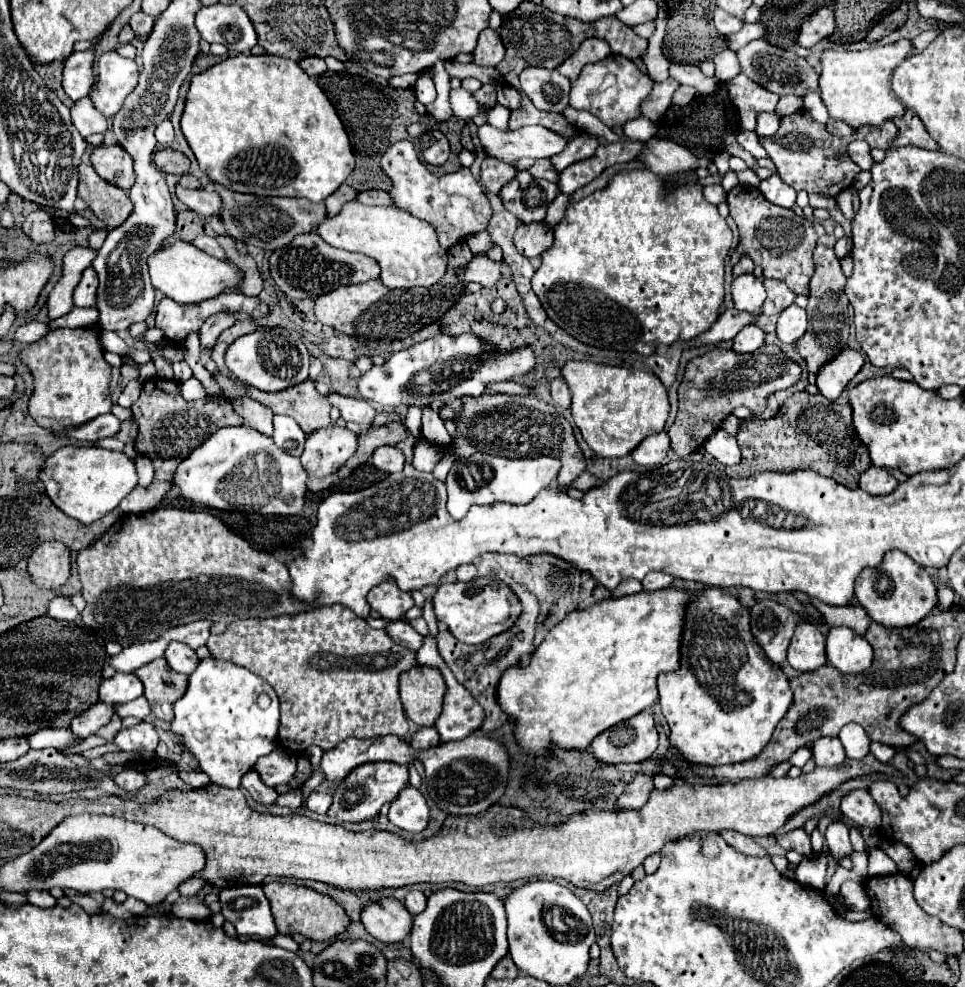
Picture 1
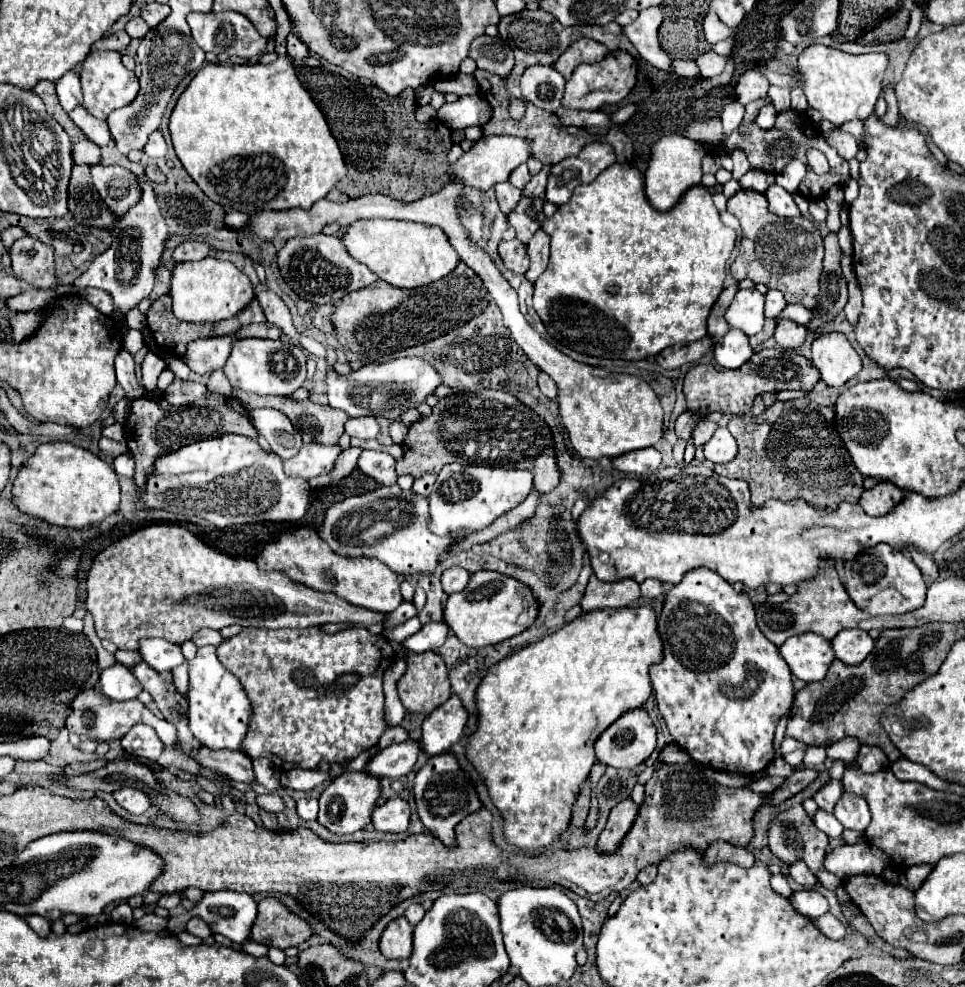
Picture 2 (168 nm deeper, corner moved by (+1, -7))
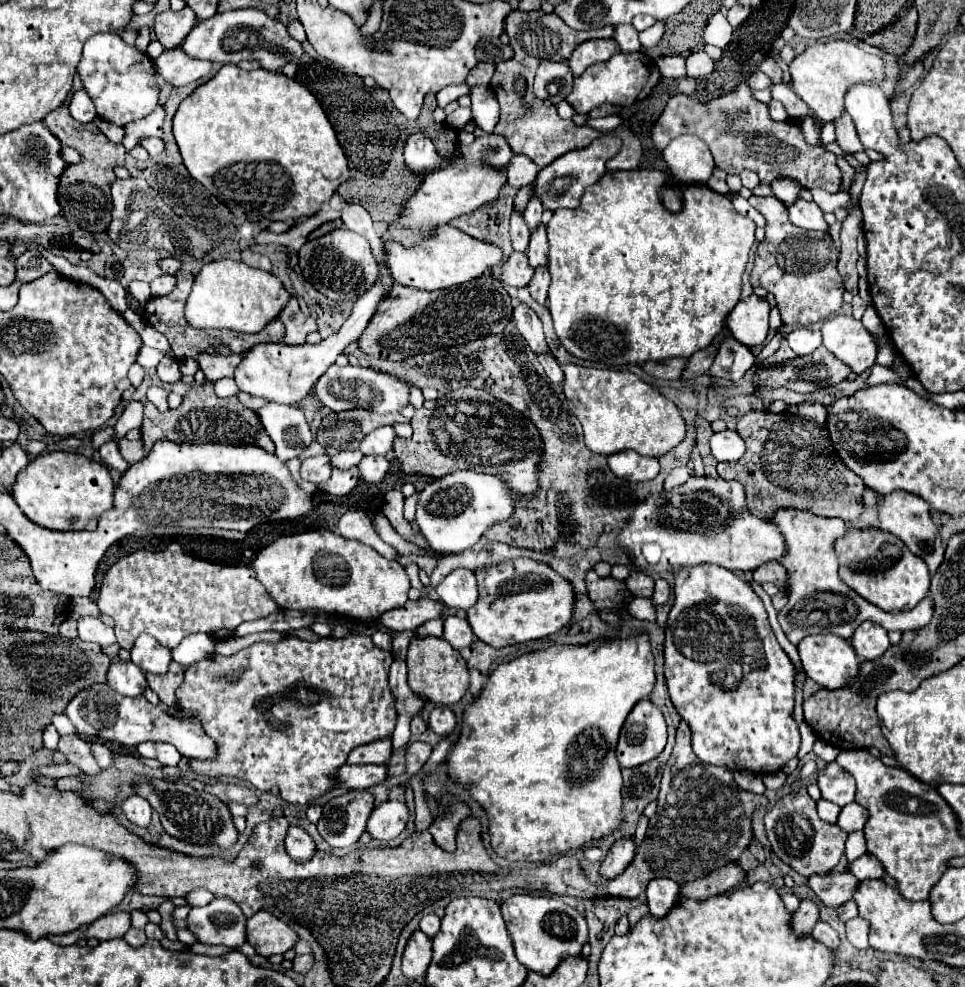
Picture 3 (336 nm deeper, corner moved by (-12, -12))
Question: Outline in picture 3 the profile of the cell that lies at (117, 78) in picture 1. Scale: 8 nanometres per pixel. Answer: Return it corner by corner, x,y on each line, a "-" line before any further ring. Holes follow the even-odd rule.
115,32
95,34
85,44
77,72
101,120
113,122
117,126
125,126
133,120
145,118
157,108
159,86
157,86
157,70
153,60
145,52
137,50
135,46
125,44
121,36

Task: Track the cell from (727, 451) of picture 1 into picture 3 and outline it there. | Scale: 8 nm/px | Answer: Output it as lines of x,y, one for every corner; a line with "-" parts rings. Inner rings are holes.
723,430
723,432
715,432
709,438
711,444
711,454
719,460
719,462
735,462
743,456
745,452
745,442
741,440
741,436
735,430

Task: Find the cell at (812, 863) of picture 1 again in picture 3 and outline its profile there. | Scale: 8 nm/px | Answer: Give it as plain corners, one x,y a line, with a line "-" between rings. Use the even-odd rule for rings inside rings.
863,854
861,858
857,858
849,864
849,872
857,880
867,880
867,878
881,878
885,870
877,858
871,858
871,854

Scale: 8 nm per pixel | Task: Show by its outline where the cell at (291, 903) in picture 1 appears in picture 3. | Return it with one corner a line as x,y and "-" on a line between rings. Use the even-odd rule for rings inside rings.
263,910
247,920
247,942
261,956
285,954
297,940
297,934
285,922

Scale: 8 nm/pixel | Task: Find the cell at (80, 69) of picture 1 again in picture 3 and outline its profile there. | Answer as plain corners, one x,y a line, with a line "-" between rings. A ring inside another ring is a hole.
79,90
73,94
71,102
69,102
69,114
77,120
77,122
91,122
97,114
95,114
95,106
91,102
91,98
87,96
85,90

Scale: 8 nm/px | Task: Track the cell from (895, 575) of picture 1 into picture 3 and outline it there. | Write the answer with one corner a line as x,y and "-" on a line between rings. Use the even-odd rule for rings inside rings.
881,528
849,530
843,538
837,538
835,554
839,558
839,578
843,578
843,582
867,602
885,612
915,608
929,592
931,574
927,564
919,556
911,554
899,538

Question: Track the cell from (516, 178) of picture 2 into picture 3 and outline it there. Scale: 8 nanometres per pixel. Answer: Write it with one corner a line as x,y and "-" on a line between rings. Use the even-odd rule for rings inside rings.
515,154
507,168
507,182
515,188
523,188
535,180
537,172
539,172
539,166
535,166
535,162
531,158
527,158
523,154

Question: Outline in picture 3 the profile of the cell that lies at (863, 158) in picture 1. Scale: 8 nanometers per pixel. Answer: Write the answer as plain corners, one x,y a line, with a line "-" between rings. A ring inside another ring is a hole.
843,112
839,116
839,120
835,120
833,124
835,124
835,130
837,130
837,144
841,146
843,152
855,154
855,152
865,150
861,140
857,138
857,130
855,130
855,126
851,122
851,116
847,112

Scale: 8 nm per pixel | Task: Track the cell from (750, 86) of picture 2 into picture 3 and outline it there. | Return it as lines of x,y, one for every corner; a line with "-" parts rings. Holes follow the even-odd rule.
757,70
757,72
753,72
753,74
751,74
751,78
749,78
749,86
751,86
753,90
769,88
769,86
771,86
771,80
769,80
761,70

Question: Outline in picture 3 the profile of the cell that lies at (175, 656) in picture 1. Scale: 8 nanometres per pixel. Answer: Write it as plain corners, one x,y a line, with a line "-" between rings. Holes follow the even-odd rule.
141,634
131,648
131,662
137,664
143,672
163,674
169,668
171,652
165,646
161,646
155,638

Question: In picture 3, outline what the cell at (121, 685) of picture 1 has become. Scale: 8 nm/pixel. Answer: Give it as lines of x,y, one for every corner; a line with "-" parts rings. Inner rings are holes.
123,660
111,662
111,668
107,672
107,682
113,690
129,698
141,696
143,690
147,688
143,670
139,670
139,666
135,666
133,662
123,662

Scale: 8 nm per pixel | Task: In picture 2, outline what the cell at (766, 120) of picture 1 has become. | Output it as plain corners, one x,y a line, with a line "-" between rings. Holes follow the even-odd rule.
764,105
764,107
760,109
758,117
756,117
756,125
758,125
760,129
770,129
770,127
774,127
776,115
778,115
778,113
774,111
772,105

